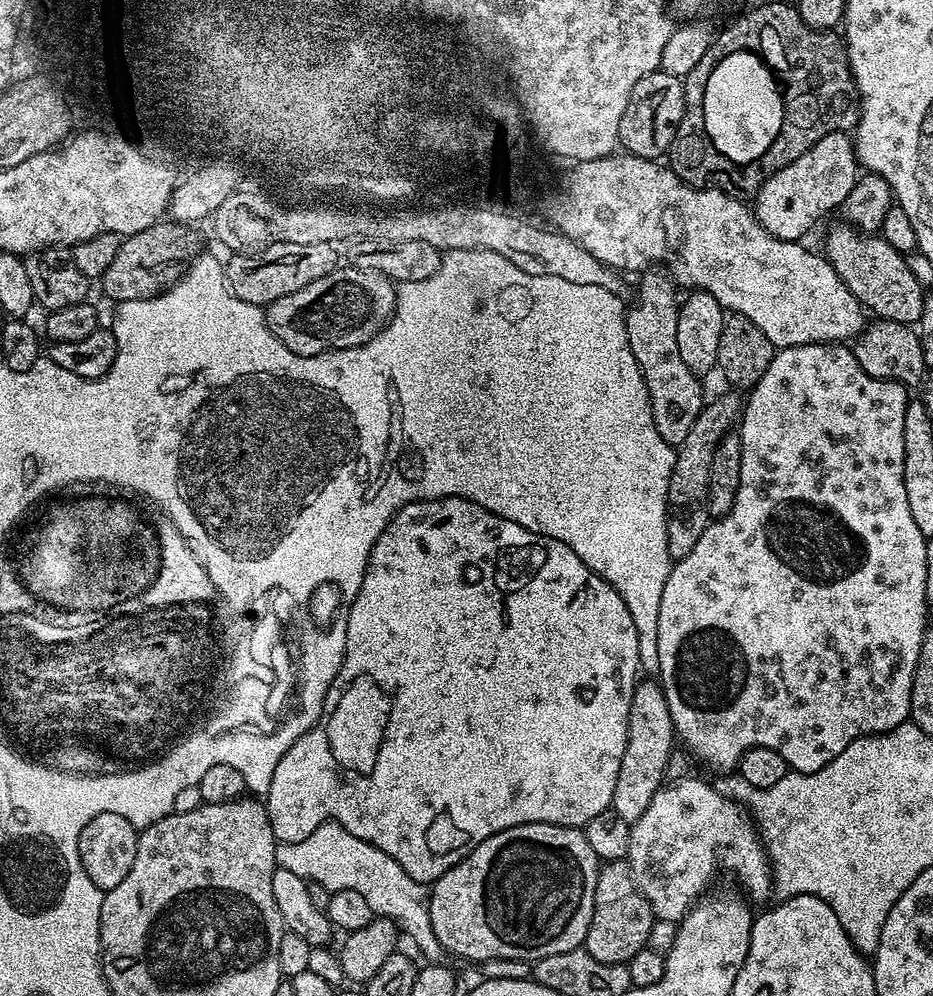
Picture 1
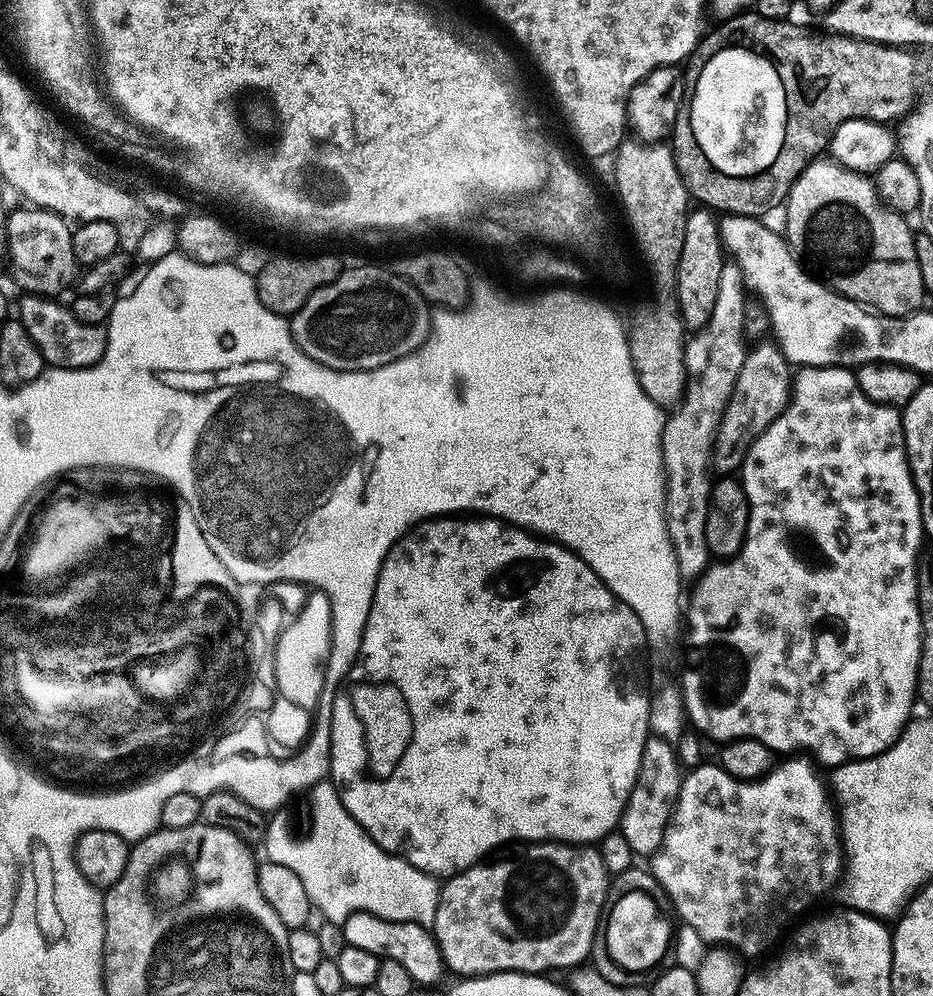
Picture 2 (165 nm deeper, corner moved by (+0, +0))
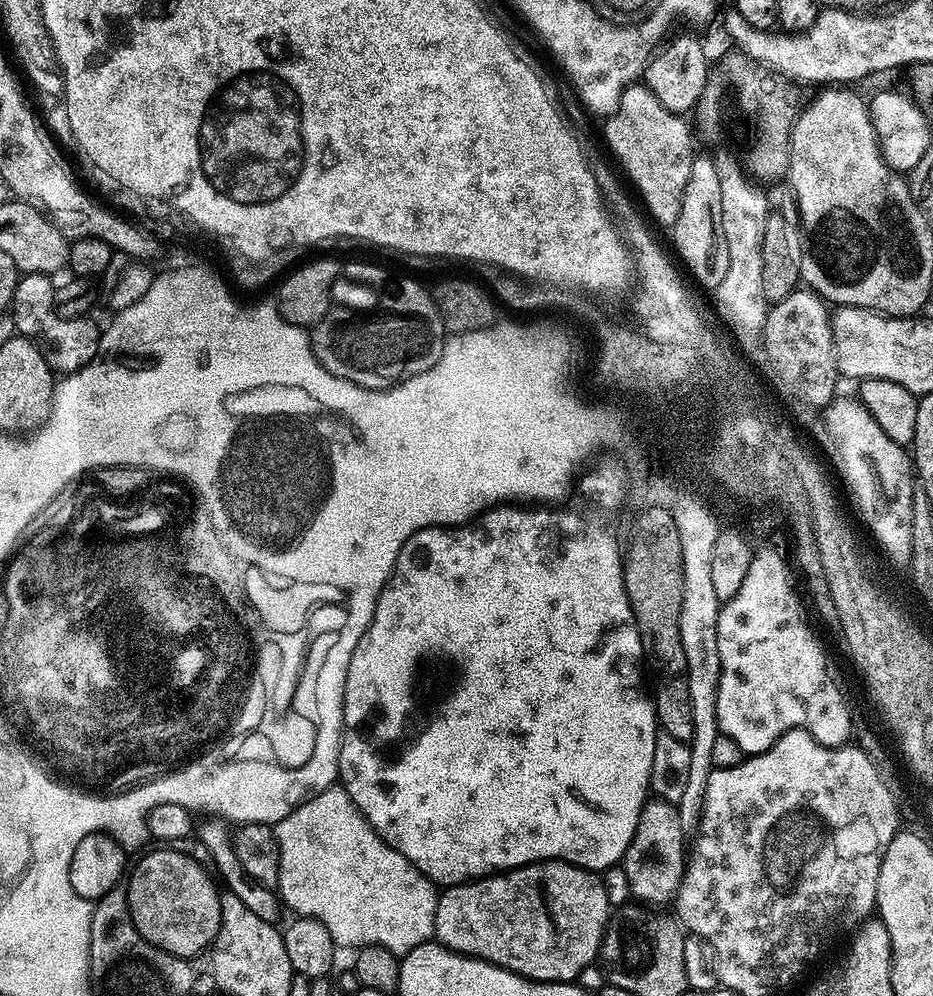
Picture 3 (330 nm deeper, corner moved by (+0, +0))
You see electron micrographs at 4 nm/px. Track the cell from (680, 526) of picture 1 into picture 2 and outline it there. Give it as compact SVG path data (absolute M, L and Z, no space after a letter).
M775 342L769 344L760 344L756 349L749 351L742 362L742 370L738 370L738 382L734 382L734 390L730 394L730 402L720 419L720 425L716 431L716 440L712 443L712 462L711 467L739 469L744 463L746 454L750 450L753 442L761 436L778 418L784 413L784 407L792 398L792 381L794 379L793 369L790 367L788 360L784 356L780 345Z

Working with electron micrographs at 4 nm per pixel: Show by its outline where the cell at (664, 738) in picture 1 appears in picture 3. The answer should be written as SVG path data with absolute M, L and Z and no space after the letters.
M652 798L641 810L634 836L626 850L622 867L630 878L630 890L637 901L664 906L673 899L684 876L686 863L686 830L680 821L679 807L673 801Z

